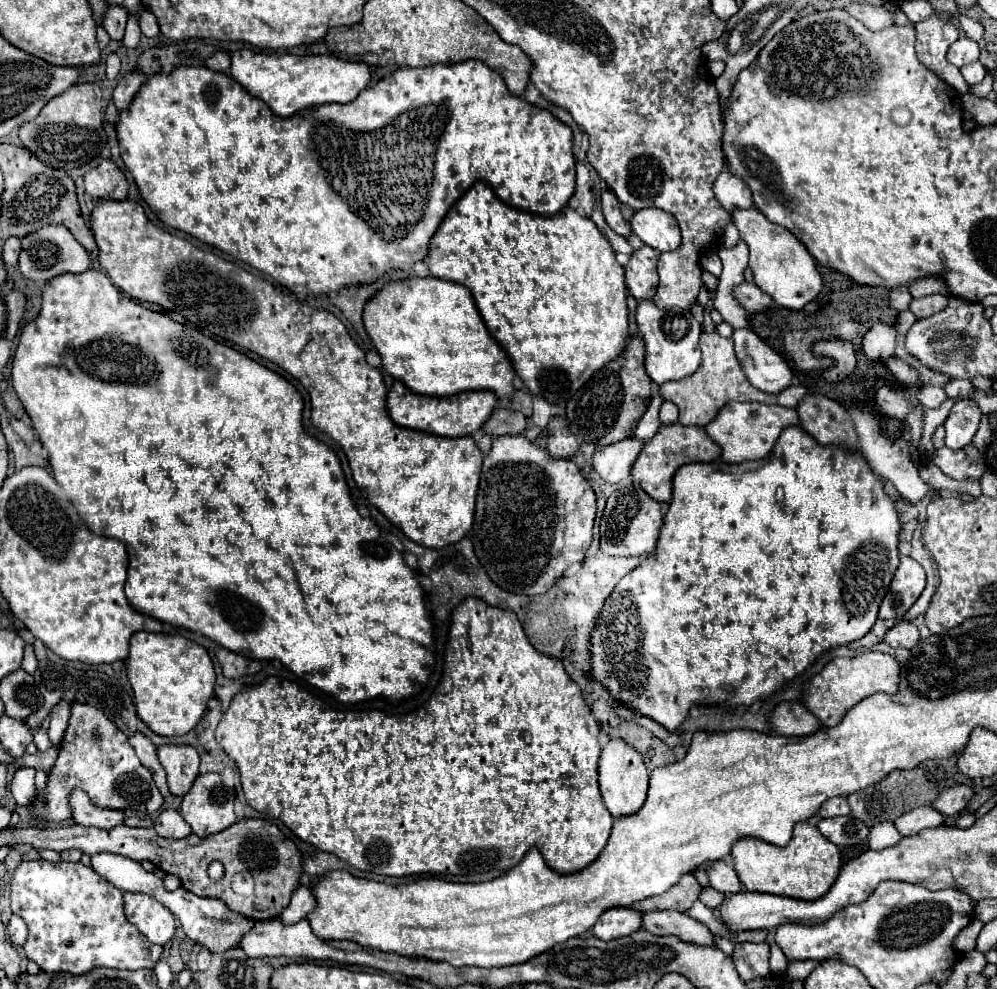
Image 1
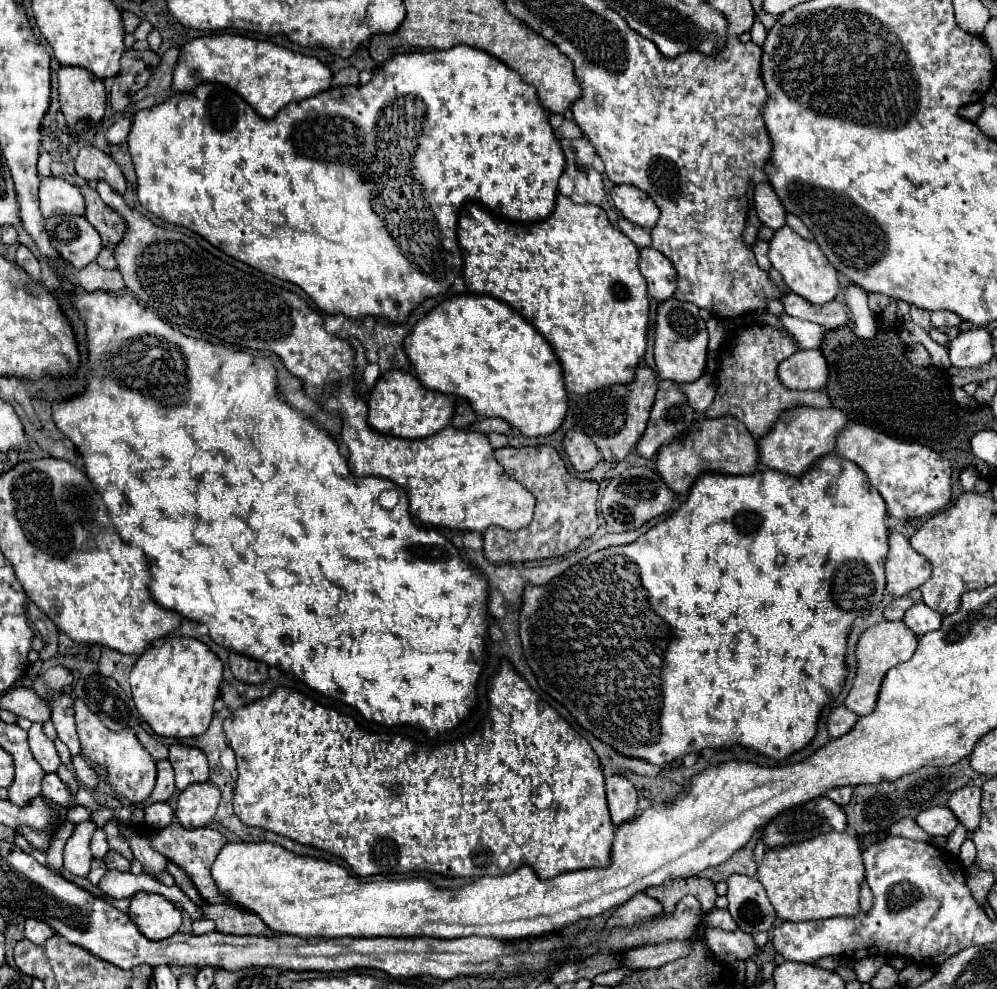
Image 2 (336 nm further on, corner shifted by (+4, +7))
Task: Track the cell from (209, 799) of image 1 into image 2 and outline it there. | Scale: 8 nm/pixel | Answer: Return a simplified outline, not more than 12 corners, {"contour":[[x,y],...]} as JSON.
{"contour":[[215,784],[181,792],[175,816],[183,828],[213,820],[221,792]]}

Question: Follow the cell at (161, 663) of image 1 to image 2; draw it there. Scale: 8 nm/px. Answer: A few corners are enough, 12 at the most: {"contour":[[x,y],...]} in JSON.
{"contour":[[171,638],[131,670],[133,702],[159,736],[201,736],[223,662]]}

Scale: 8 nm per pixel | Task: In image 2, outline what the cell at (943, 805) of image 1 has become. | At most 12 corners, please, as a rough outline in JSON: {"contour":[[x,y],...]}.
{"contour":[[965,786],[947,806],[975,832],[981,816],[981,788]]}

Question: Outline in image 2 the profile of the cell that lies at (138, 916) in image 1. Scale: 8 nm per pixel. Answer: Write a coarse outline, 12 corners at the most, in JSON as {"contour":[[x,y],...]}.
{"contour":[[137,892],[129,916],[149,940],[181,926],[181,912],[161,894]]}

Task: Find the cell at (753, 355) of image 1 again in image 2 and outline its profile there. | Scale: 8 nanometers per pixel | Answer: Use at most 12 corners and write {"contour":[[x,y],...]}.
{"contour":[[799,350],[779,364],[791,390],[825,390],[821,350]]}

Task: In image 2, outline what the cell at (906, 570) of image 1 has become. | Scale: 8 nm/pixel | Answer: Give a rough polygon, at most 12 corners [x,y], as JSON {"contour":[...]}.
{"contour":[[891,532],[887,590],[905,596],[931,578],[931,564]]}

